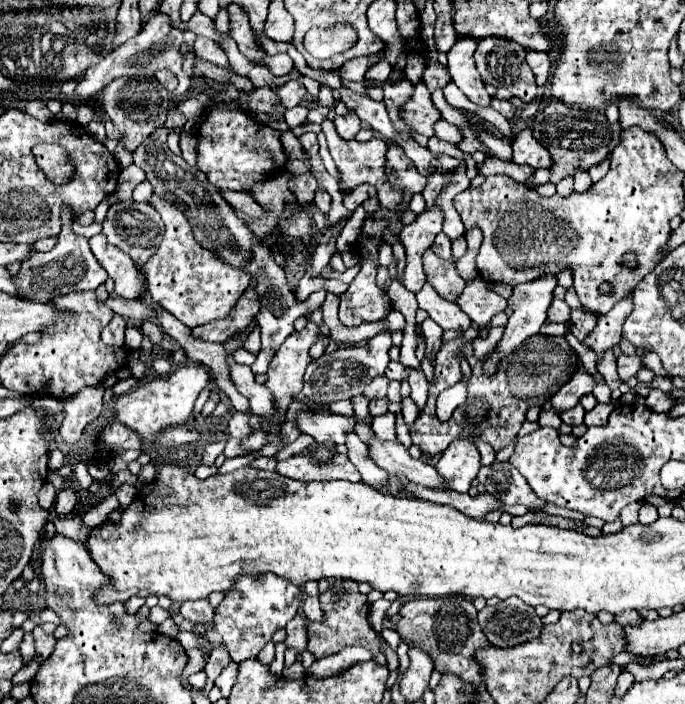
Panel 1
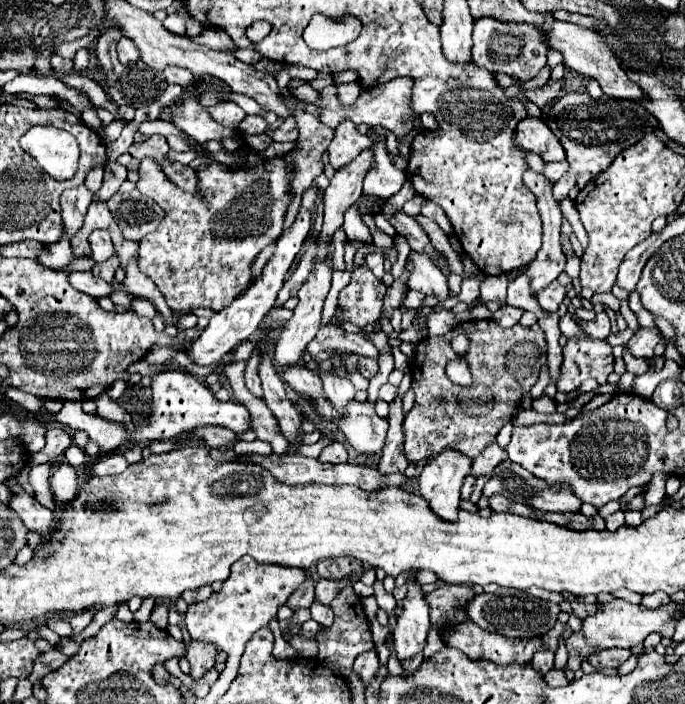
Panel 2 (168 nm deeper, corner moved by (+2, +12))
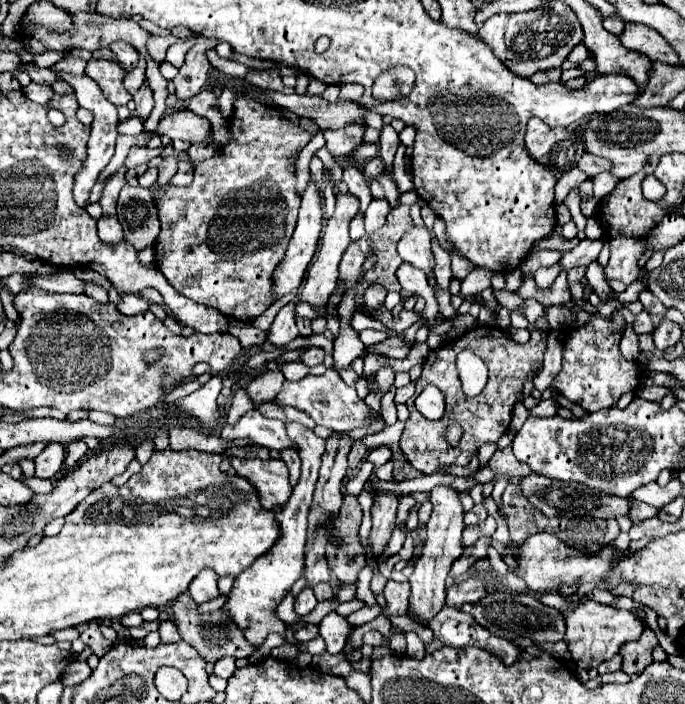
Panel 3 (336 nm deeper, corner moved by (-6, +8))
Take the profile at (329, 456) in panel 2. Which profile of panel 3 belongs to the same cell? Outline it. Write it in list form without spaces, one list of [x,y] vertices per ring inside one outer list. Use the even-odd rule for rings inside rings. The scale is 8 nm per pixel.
[[[355,442],[353,448],[351,448],[351,452],[349,452],[349,456],[347,456],[349,466],[351,466],[351,468],[357,468],[357,466],[365,460],[367,452],[369,452],[369,448],[367,448],[363,442]]]

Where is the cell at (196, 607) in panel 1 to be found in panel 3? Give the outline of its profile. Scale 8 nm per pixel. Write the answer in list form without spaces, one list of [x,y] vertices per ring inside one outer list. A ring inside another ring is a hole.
[[[203,570],[199,576],[195,576],[195,580],[189,584],[189,592],[197,604],[219,596],[217,578],[219,576],[215,576],[215,572],[211,572],[211,570]]]

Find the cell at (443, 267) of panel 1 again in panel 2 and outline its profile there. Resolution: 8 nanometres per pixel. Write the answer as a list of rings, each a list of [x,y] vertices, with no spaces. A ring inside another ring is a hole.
[[[397,212],[395,218],[391,220],[391,224],[397,230],[397,234],[401,234],[409,242],[411,250],[415,250],[415,252],[427,252],[431,256],[431,260],[435,262],[435,266],[441,268],[441,270],[449,268],[445,256],[431,244],[431,240],[425,234],[425,230],[411,216],[407,216],[405,212]]]

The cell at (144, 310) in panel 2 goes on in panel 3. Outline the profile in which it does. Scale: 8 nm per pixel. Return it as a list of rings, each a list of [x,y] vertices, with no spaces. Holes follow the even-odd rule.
[[[123,294],[117,302],[117,310],[125,316],[135,316],[137,312],[143,312],[147,308],[149,308],[149,304],[137,294]]]

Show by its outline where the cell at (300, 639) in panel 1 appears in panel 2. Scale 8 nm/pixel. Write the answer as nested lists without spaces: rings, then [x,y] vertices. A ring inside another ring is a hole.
[[[309,576],[309,578],[307,578],[307,584],[299,586],[297,592],[287,600],[287,606],[289,606],[291,610],[299,610],[299,608],[307,608],[307,610],[309,610],[311,604],[313,604],[313,600],[315,600],[313,586],[315,586],[315,582],[313,582],[311,576]]]

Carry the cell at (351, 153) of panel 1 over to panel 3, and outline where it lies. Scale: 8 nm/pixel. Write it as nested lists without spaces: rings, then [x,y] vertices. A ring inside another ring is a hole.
[[[339,194],[337,196],[337,208],[335,208],[335,214],[327,220],[327,226],[325,226],[325,236],[321,240],[321,248],[317,252],[317,260],[315,264],[311,264],[309,268],[309,274],[305,278],[305,286],[301,288],[301,294],[299,294],[299,300],[301,302],[309,302],[311,306],[315,308],[325,308],[327,306],[327,300],[331,296],[331,292],[335,290],[337,286],[337,276],[339,276],[339,260],[343,256],[343,252],[347,250],[349,246],[349,222],[355,218],[359,210],[359,200],[353,198],[351,194]]]

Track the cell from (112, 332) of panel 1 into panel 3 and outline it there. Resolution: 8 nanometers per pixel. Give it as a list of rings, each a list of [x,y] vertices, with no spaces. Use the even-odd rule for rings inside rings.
[[[85,282],[85,294],[87,294],[89,298],[101,302],[101,304],[105,304],[105,302],[109,300],[109,298],[107,298],[107,290],[101,288],[101,286],[97,286],[97,284],[93,284],[93,282]]]

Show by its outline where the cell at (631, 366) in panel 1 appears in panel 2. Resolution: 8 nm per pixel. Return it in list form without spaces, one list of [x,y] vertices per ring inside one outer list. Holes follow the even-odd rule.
[[[641,328],[637,334],[633,334],[633,338],[627,342],[627,348],[631,350],[631,354],[635,358],[651,358],[655,346],[659,344],[661,336],[657,330],[647,330]]]

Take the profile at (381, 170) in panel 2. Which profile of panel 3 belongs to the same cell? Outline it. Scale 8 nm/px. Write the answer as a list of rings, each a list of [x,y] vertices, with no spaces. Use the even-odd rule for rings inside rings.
[[[383,126],[381,130],[381,138],[379,138],[379,156],[381,160],[385,162],[387,166],[387,172],[391,172],[391,166],[393,166],[393,156],[397,152],[397,146],[399,146],[399,136],[397,132],[391,128],[391,126]]]

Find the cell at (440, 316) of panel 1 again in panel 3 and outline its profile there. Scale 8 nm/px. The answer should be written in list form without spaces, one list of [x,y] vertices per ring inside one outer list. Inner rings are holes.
[[[413,228],[411,232],[403,234],[397,248],[399,248],[399,256],[405,262],[413,264],[415,268],[425,270],[427,274],[433,272],[435,260],[433,260],[431,242],[429,242],[429,230],[427,228]]]

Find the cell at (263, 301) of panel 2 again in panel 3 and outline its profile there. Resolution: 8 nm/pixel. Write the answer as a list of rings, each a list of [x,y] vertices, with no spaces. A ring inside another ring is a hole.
[[[309,180],[307,184],[307,190],[303,192],[301,196],[301,208],[299,208],[299,220],[297,220],[297,228],[295,228],[295,234],[289,242],[289,248],[287,248],[287,254],[283,258],[283,262],[277,266],[275,270],[275,276],[273,276],[273,284],[275,284],[275,292],[277,292],[277,300],[283,298],[285,294],[289,294],[293,288],[299,288],[301,282],[303,282],[303,276],[305,276],[305,270],[315,254],[315,248],[317,248],[317,242],[319,242],[319,236],[321,236],[321,230],[323,230],[323,208],[321,208],[321,192],[317,188],[317,184],[313,180]]]

